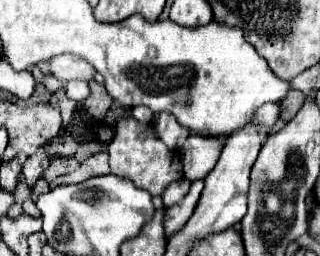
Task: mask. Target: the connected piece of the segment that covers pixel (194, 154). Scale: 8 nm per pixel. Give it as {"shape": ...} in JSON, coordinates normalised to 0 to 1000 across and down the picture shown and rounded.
{"shape":[[[600,527],[569,574],[563,574],[563,621],[575,645],[575,691],[606,707],[606,699],[638,699],[638,684],[675,645],[688,590],[694,590],[694,551],[669,543],[638,543],[625,527]]]}

